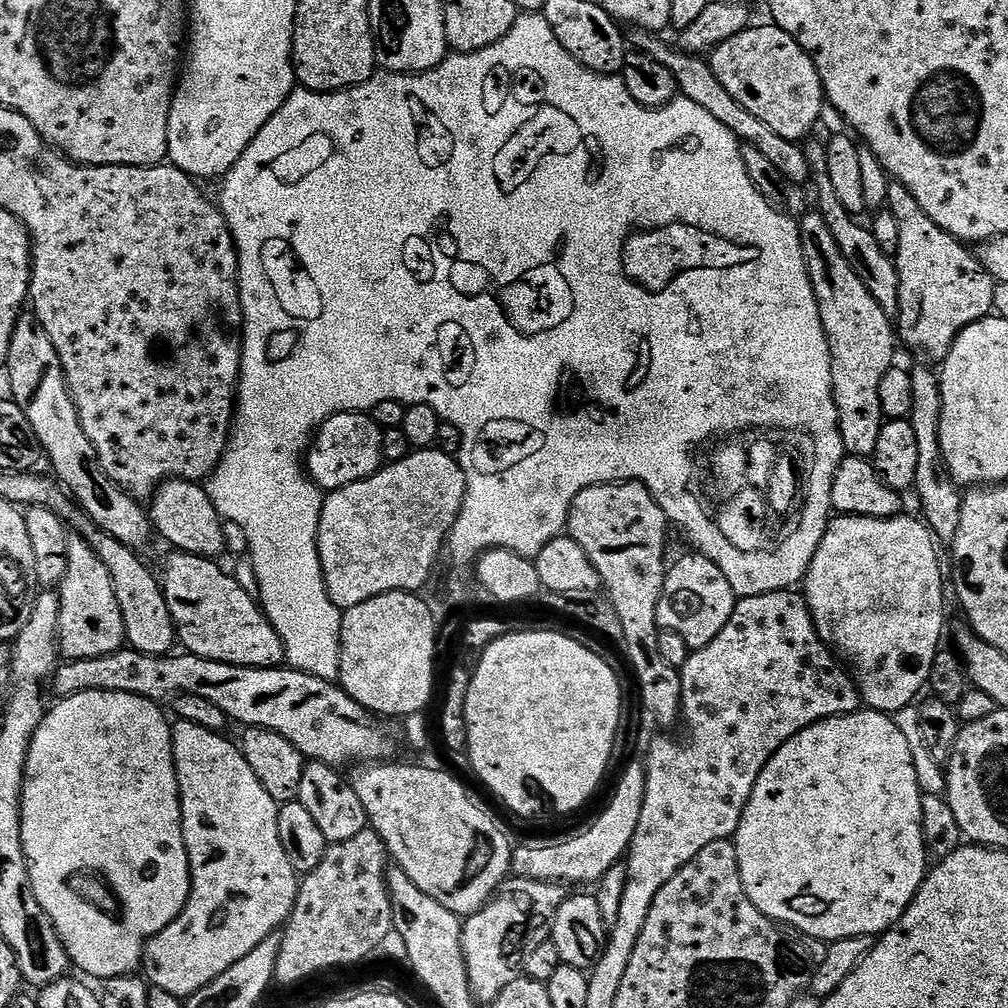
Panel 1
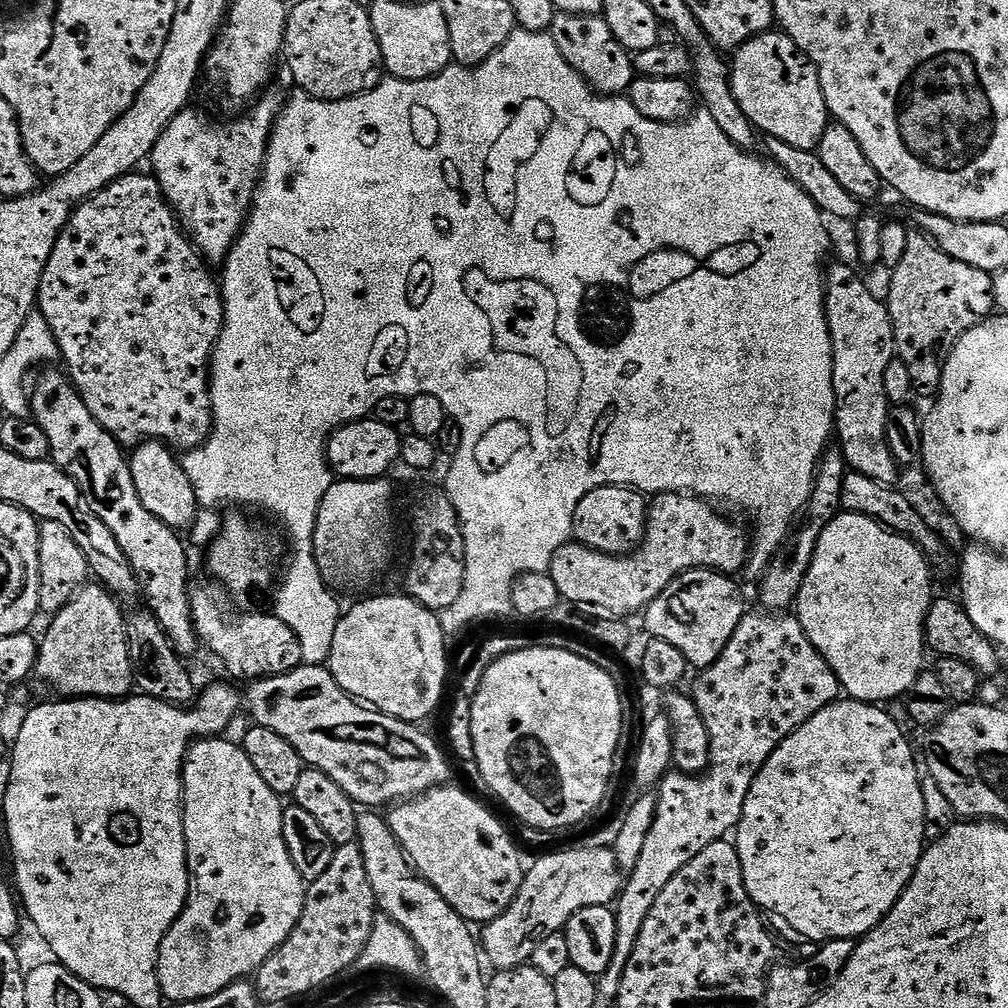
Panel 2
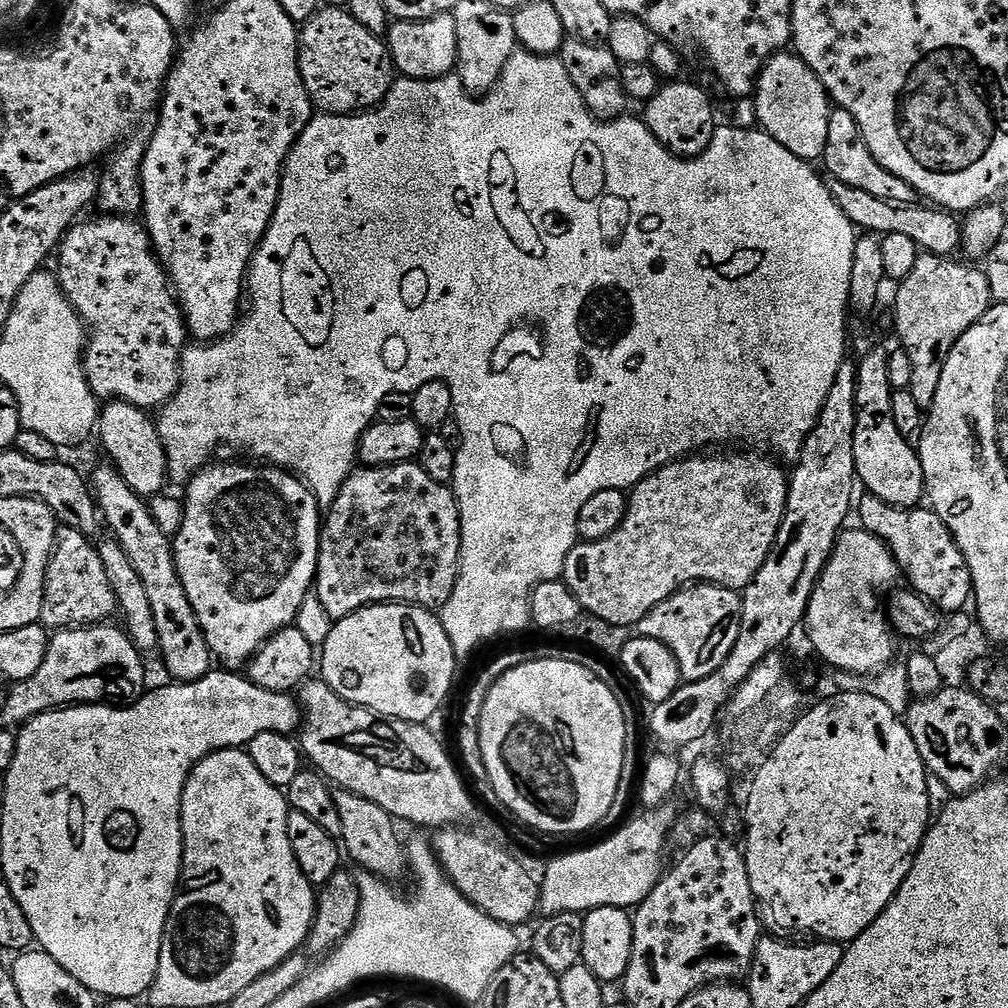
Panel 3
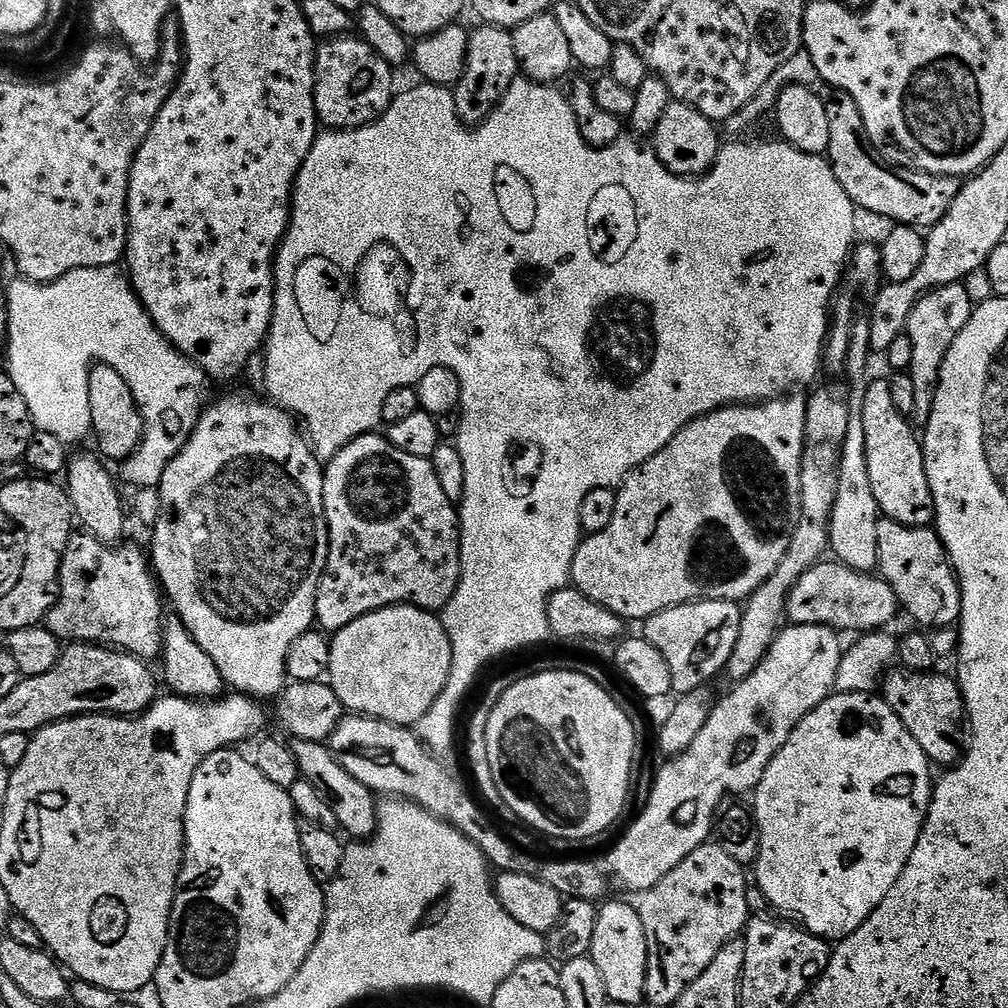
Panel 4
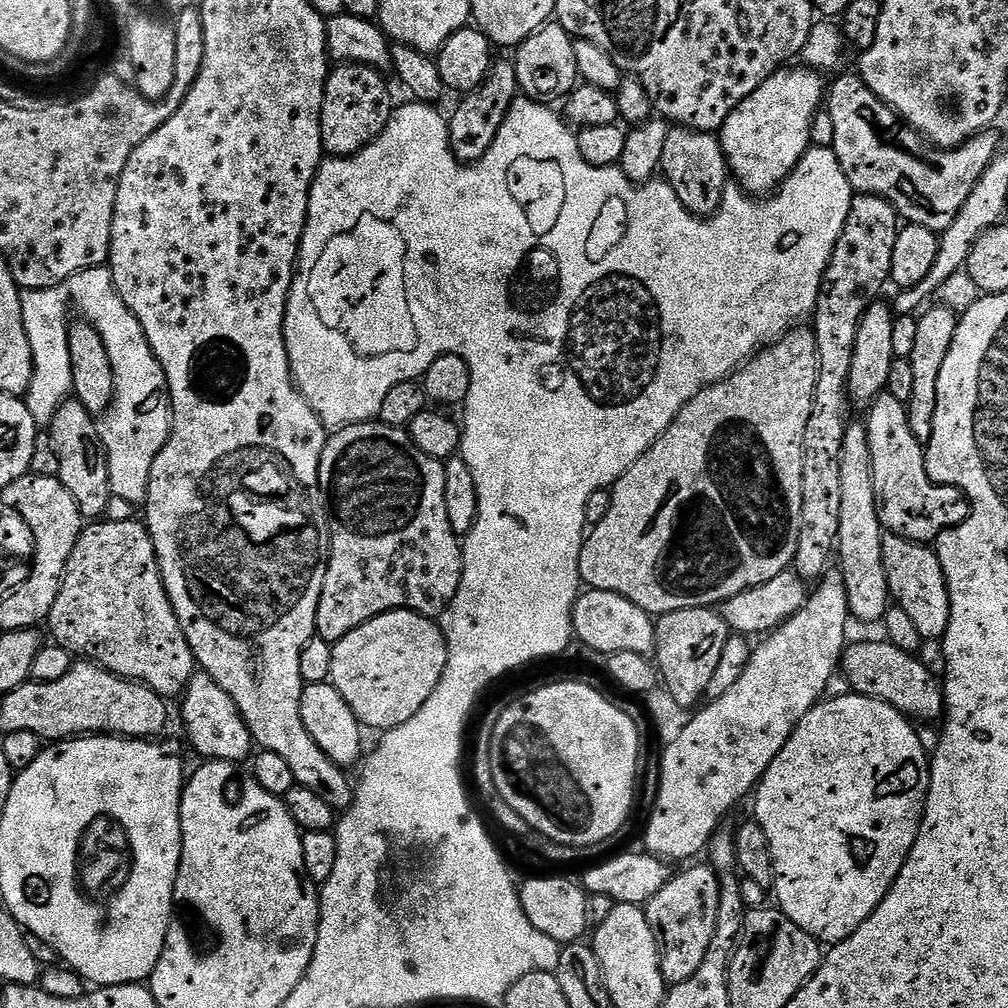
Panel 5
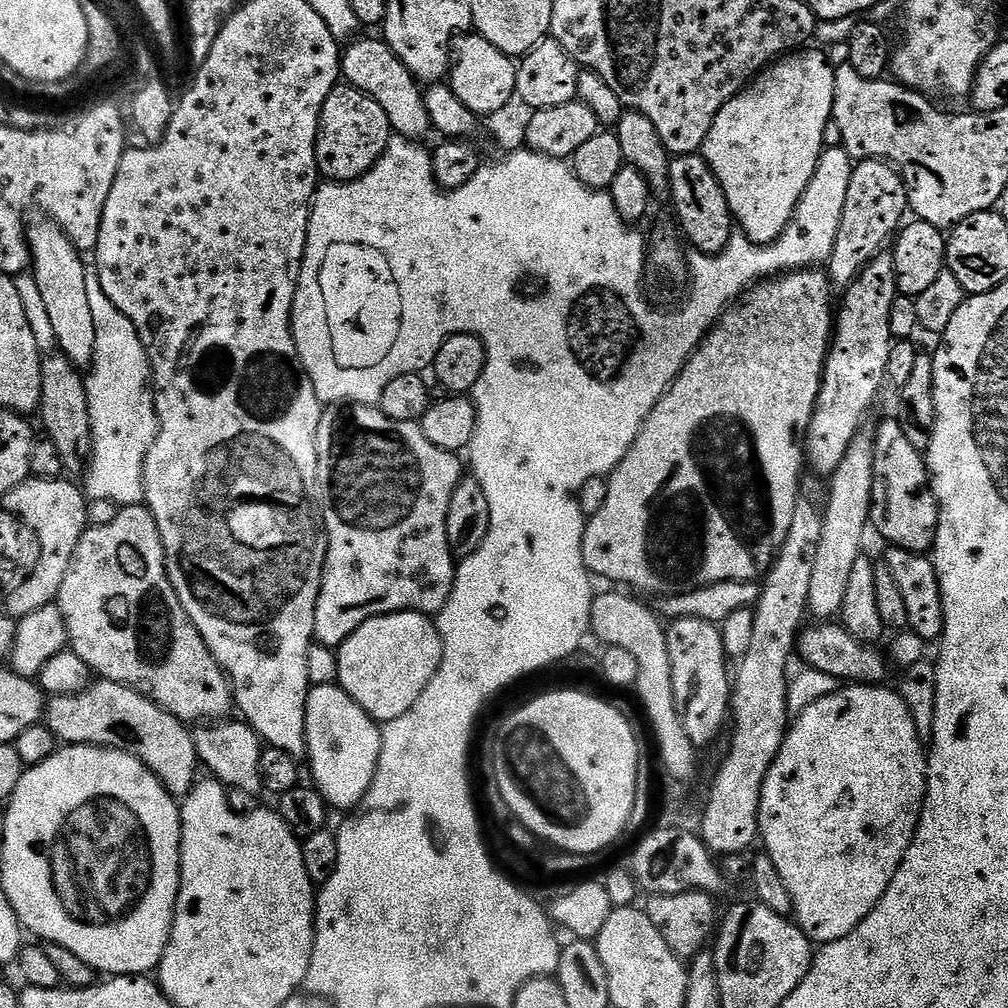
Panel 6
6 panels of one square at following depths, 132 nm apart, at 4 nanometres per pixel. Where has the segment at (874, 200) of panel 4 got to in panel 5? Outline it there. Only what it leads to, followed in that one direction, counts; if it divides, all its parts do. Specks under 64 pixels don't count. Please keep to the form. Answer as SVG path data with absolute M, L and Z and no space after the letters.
M856 74L840 76L833 84L831 81L826 92L826 111L834 121L831 150L838 158L842 174L846 174L853 193L889 200L895 206L897 216L907 223L926 226L937 234L945 232L950 222L954 222L958 210L962 210L966 198L970 198L970 190L974 190L978 178L986 174L986 166L990 166L998 147L998 139L992 130L979 132L964 144L952 148L937 148L929 144L915 128L909 128L887 104L883 104Z

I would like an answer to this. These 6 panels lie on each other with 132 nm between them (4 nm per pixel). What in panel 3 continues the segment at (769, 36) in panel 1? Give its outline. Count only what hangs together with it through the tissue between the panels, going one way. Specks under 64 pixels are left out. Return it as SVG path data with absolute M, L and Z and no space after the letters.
M785 50L776 53L764 63L756 80L754 93L759 127L782 142L790 154L809 162L816 162L826 150L830 97L818 74L806 66L801 56Z

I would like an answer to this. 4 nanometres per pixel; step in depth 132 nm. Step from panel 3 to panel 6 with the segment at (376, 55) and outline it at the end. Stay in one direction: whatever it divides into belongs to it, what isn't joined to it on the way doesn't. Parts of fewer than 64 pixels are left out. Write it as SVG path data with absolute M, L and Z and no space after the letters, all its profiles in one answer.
M347 82L337 83L322 106L316 135L316 171L325 181L343 182L364 176L382 158L394 133L386 110L362 90Z

